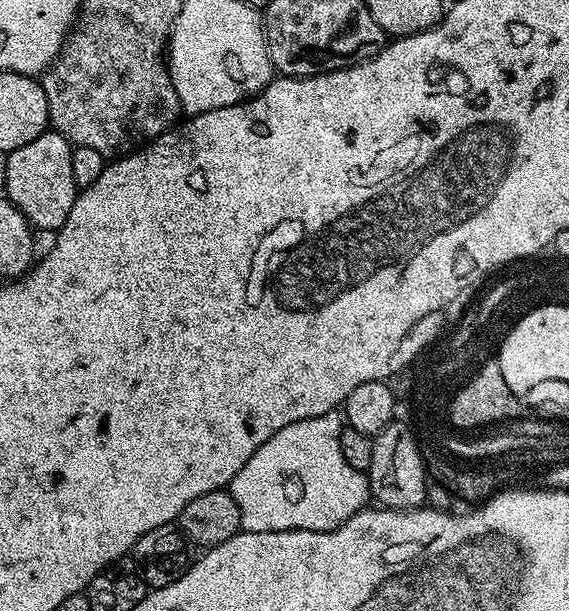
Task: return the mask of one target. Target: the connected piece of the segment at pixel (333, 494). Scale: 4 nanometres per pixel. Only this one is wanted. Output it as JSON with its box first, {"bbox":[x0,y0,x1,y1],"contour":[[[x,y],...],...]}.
{"bbox":[230,411,370,532],"contour":[[[339,411],[327,412],[318,418],[306,418],[302,422],[290,422],[290,426],[282,426],[282,430],[278,430],[278,434],[274,434],[274,438],[266,438],[266,442],[262,442],[262,446],[258,446],[258,450],[254,450],[254,454],[250,454],[250,462],[246,462],[246,466],[242,466],[242,470],[238,470],[238,474],[234,474],[230,485],[234,502],[238,502],[240,527],[243,531],[289,532],[290,530],[310,530],[311,532],[329,532],[338,526],[342,526],[354,514],[364,511],[370,500],[368,477],[365,473],[354,470],[354,466],[350,466],[350,462],[346,462],[346,458],[342,458],[340,435],[345,426],[345,421]]]}

